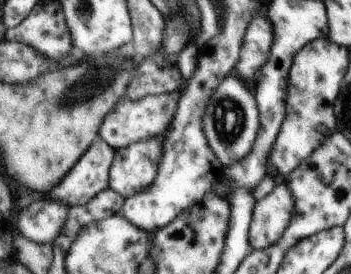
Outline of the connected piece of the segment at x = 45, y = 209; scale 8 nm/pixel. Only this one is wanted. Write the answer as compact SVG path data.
M51 200L34 202L17 211L17 233L40 245L54 244L63 230L67 217L67 207Z

